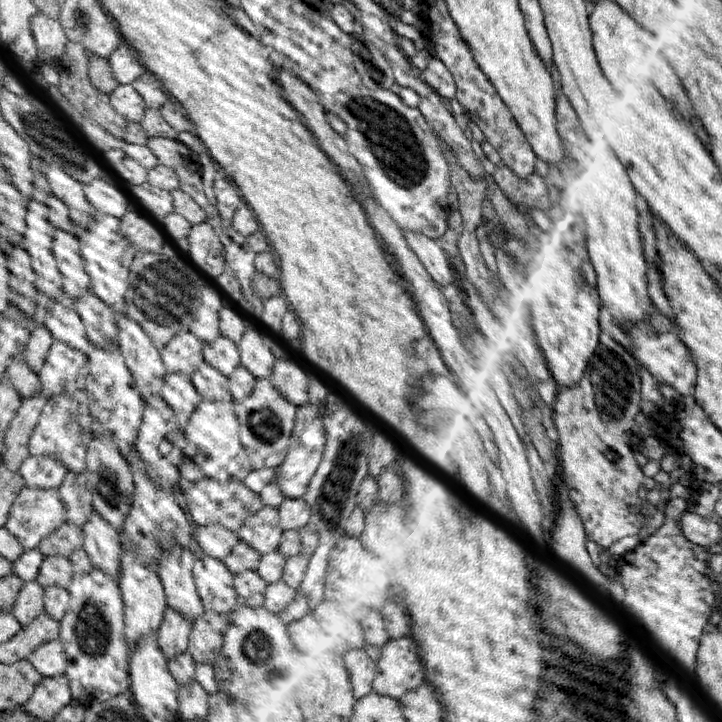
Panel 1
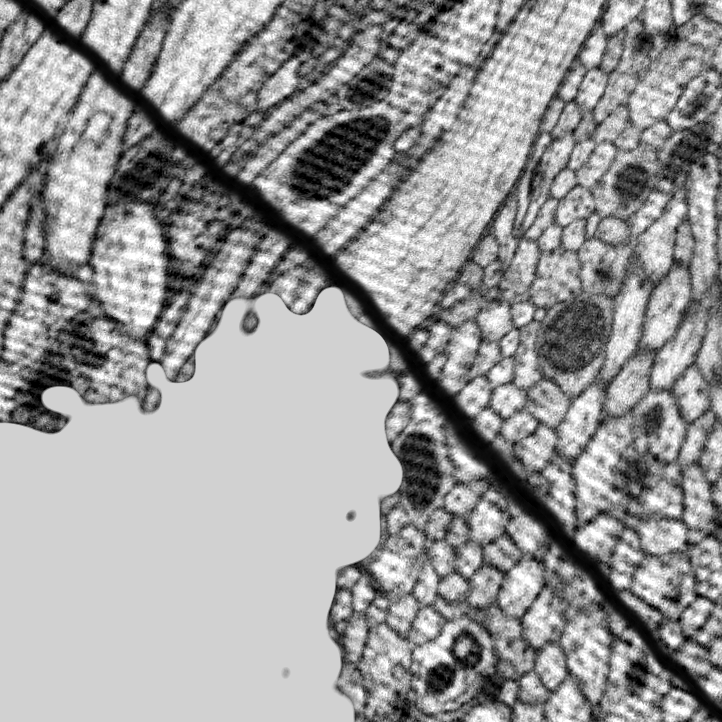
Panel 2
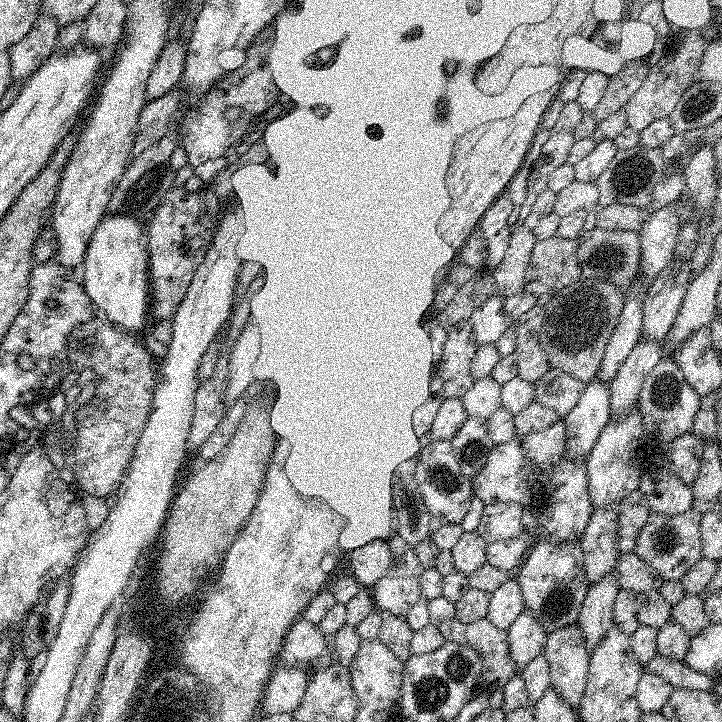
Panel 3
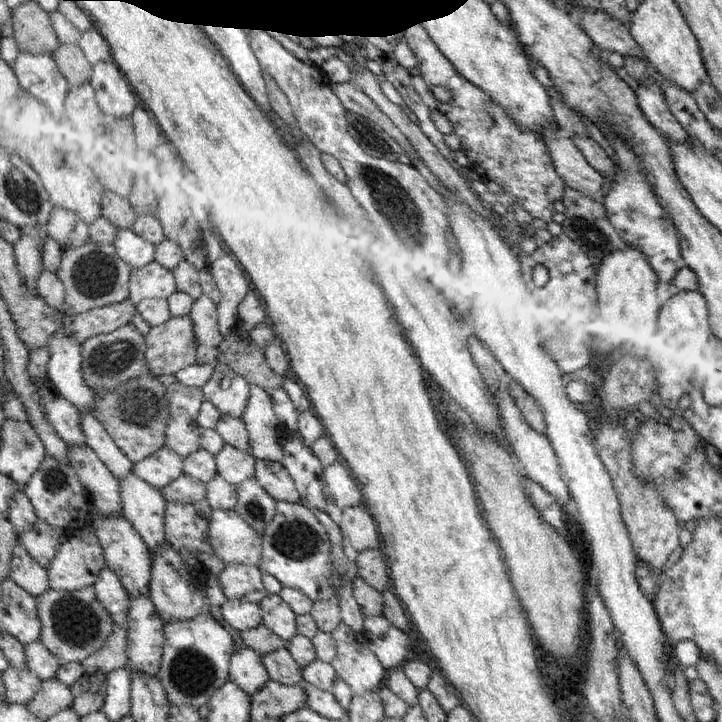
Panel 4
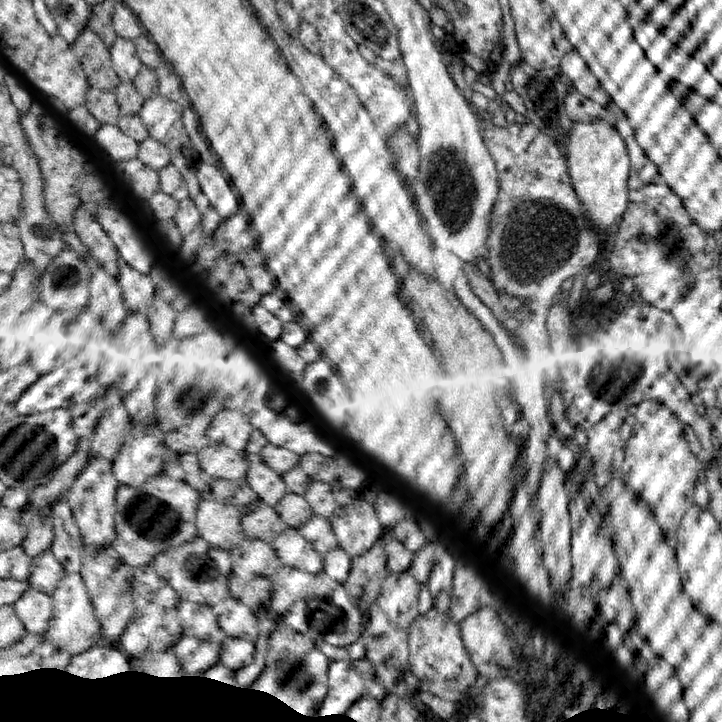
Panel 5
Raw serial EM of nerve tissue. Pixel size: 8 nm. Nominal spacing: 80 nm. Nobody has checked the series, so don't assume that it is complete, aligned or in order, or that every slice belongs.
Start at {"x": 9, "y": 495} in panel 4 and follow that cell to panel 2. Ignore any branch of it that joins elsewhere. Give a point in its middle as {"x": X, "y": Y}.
{"x": 715, "y": 454}

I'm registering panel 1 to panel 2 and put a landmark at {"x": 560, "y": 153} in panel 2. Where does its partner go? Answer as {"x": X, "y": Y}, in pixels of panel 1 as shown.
{"x": 170, "y": 153}

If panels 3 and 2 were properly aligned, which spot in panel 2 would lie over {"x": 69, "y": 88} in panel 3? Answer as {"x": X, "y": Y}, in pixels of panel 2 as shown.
{"x": 60, "y": 67}

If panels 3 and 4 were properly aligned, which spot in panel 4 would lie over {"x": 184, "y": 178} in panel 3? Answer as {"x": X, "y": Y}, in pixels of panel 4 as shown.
{"x": 557, "y": 235}

